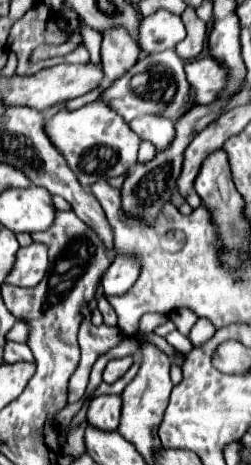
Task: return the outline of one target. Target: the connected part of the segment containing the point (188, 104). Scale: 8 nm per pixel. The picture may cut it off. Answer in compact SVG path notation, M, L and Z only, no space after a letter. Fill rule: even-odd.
M163 51L163 53L153 53L149 57L141 57L139 63L119 79L119 83L113 83L101 97L101 101L111 103L115 111L129 123L135 117L141 115L159 115L171 121L181 119L191 107L195 105L191 87L183 75L183 61L177 57L177 53Z

